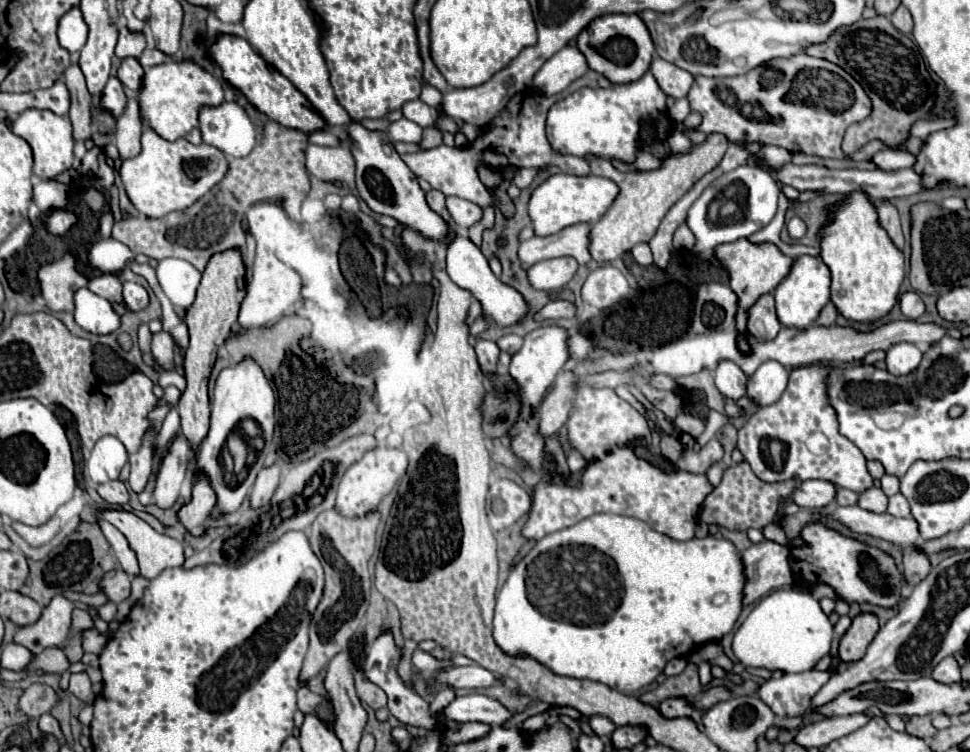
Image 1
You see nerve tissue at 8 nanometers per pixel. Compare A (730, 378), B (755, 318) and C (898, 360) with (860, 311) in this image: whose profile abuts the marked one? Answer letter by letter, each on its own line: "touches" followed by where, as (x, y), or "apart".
A: apart
B: apart
C: apart

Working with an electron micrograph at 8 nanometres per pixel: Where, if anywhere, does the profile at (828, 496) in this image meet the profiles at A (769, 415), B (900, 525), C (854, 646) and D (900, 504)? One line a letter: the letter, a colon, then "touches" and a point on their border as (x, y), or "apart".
A: touches (821, 479)
B: touches (828, 505)
C: apart
D: apart

